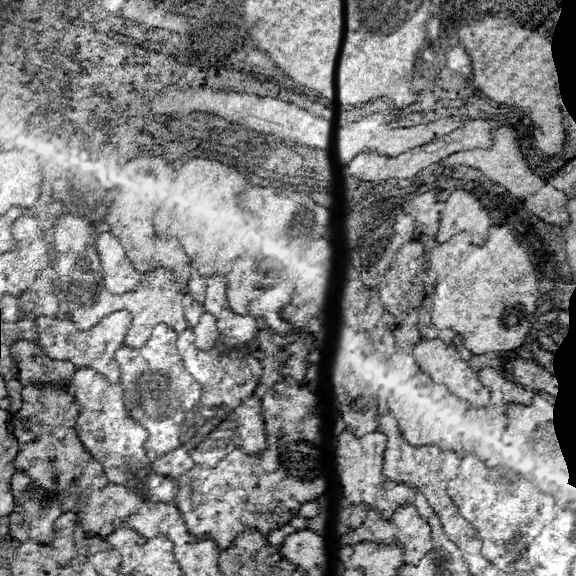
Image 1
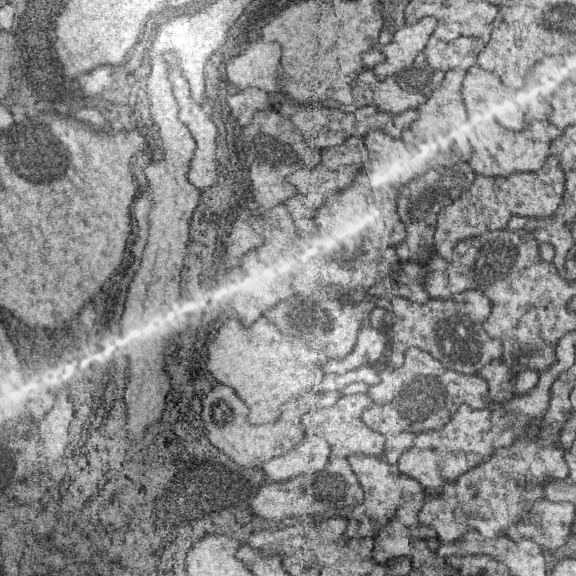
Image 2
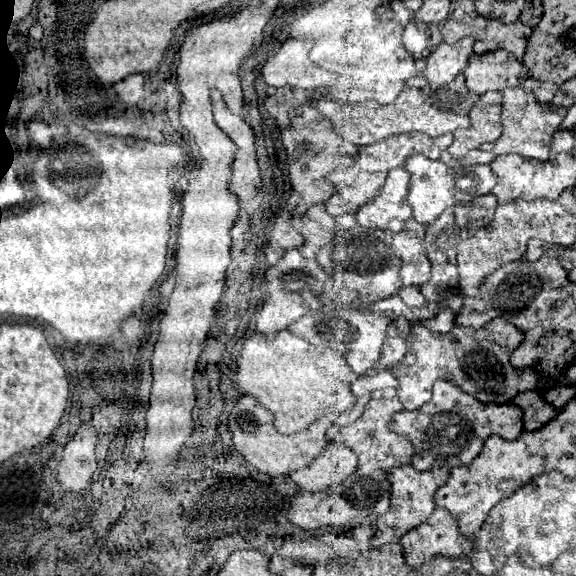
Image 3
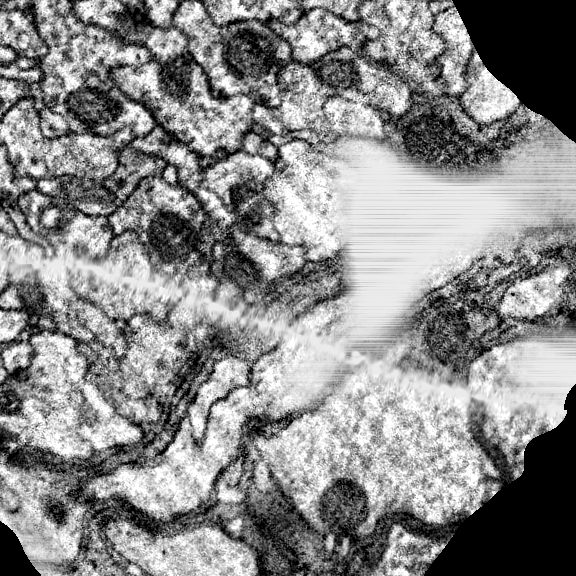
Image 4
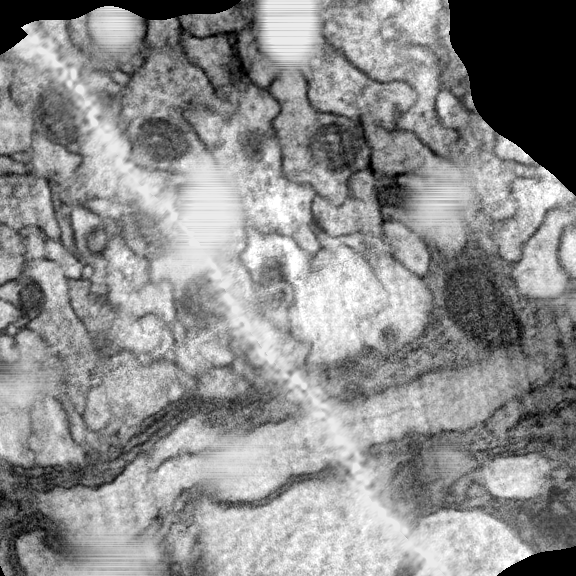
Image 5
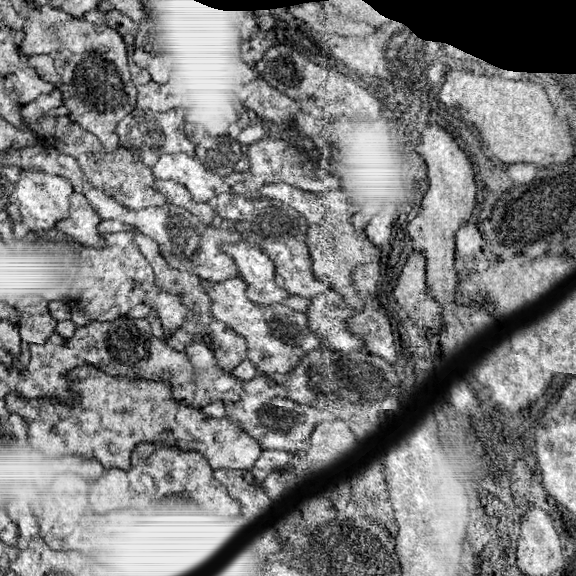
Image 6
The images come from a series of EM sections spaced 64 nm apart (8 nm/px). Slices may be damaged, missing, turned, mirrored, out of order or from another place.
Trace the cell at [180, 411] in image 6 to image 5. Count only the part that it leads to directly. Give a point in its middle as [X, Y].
[243, 141]

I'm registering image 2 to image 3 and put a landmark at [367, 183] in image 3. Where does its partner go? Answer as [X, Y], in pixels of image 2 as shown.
[332, 187]

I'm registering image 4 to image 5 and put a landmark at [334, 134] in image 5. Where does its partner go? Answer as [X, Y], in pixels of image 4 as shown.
[247, 39]

